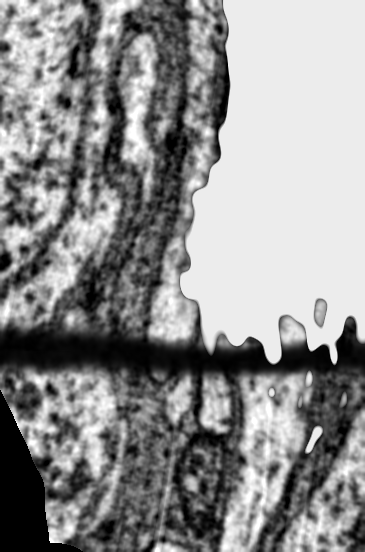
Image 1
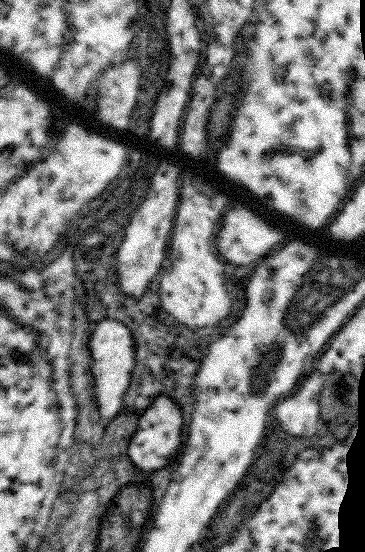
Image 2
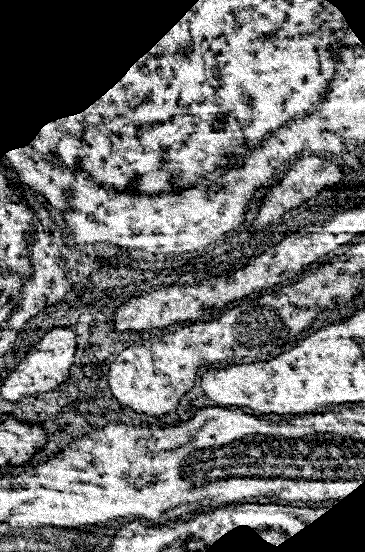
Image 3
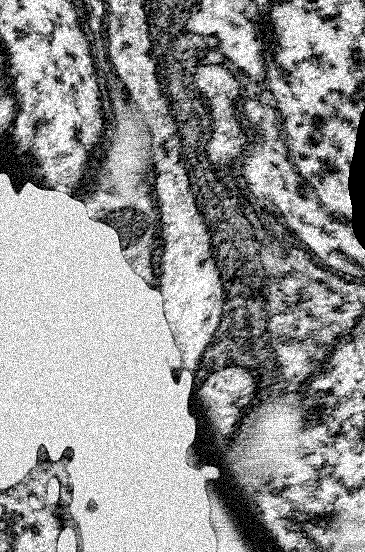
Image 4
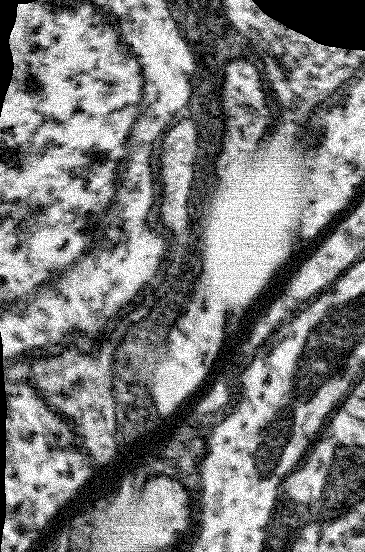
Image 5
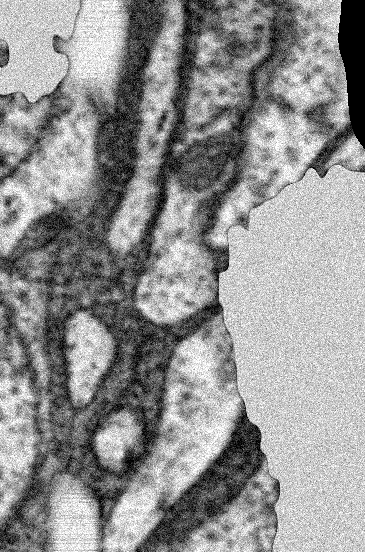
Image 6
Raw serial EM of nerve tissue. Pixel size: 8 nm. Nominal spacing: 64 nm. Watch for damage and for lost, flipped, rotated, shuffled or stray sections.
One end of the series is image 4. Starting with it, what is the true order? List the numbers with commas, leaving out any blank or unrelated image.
4, 1, 5, 2, 3, 6

